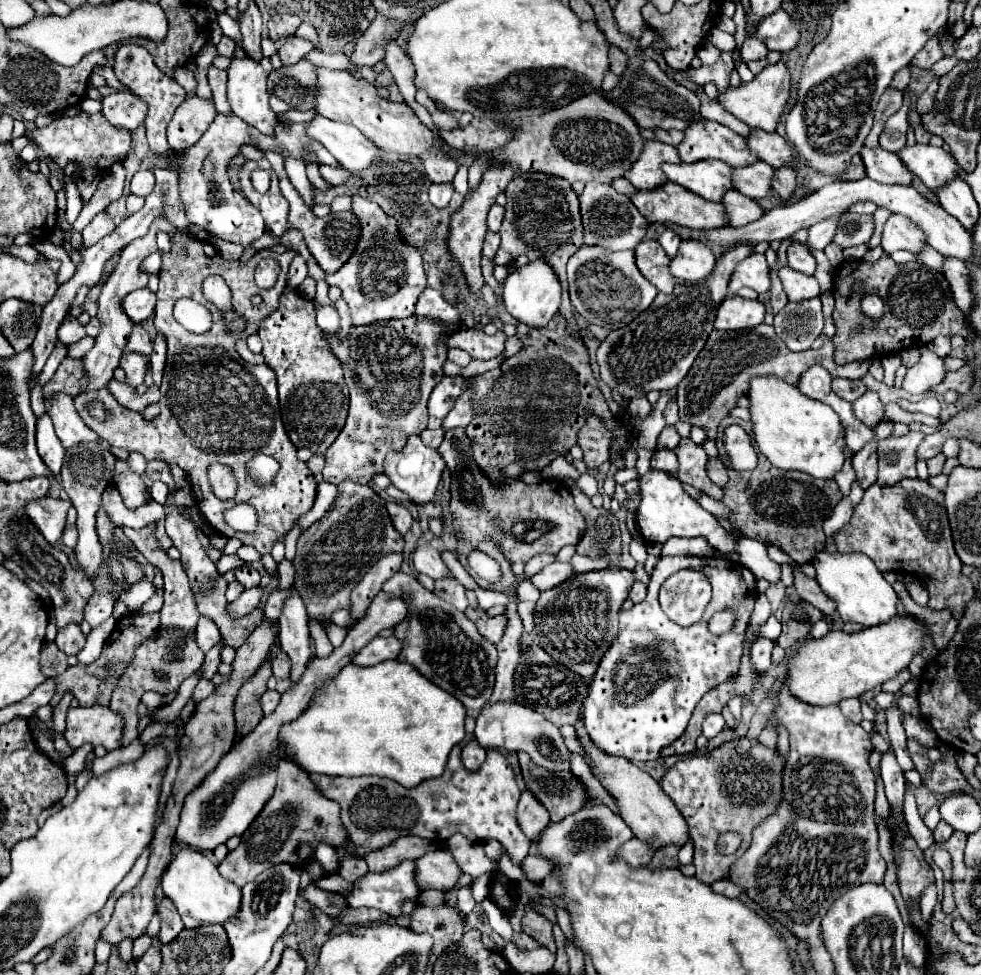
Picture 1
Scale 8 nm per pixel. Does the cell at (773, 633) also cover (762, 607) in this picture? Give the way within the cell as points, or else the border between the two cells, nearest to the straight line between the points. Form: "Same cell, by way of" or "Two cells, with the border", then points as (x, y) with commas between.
Two cells, with the border (754, 639), (754, 633), (756, 629), (759, 626), (762, 626), (769, 619), (769, 616), (772, 613)

